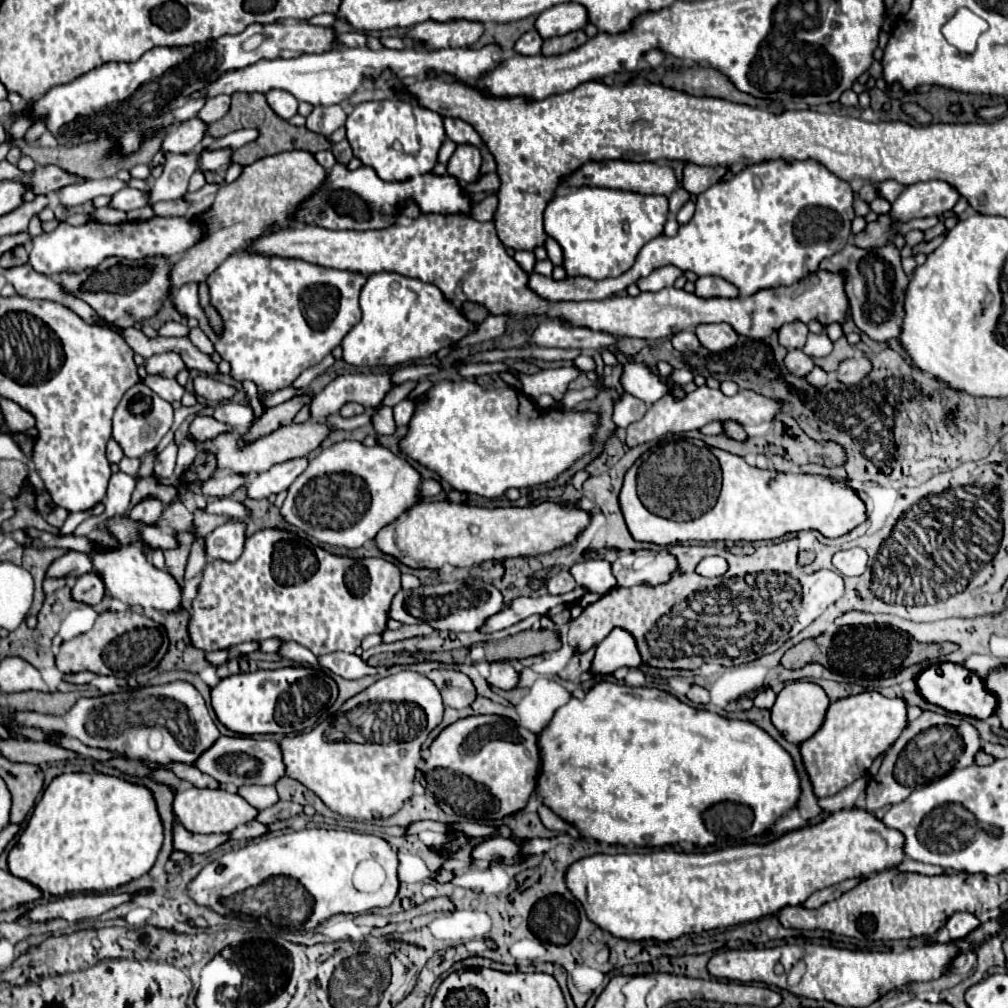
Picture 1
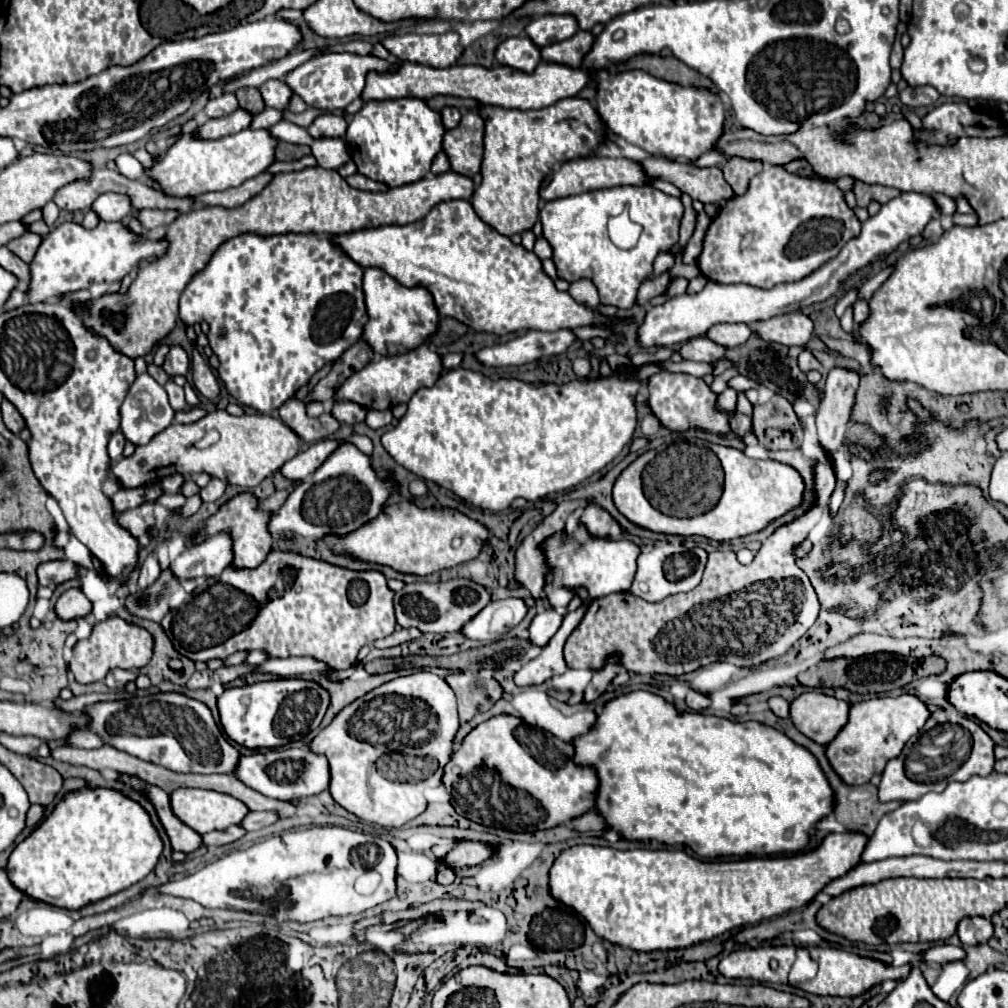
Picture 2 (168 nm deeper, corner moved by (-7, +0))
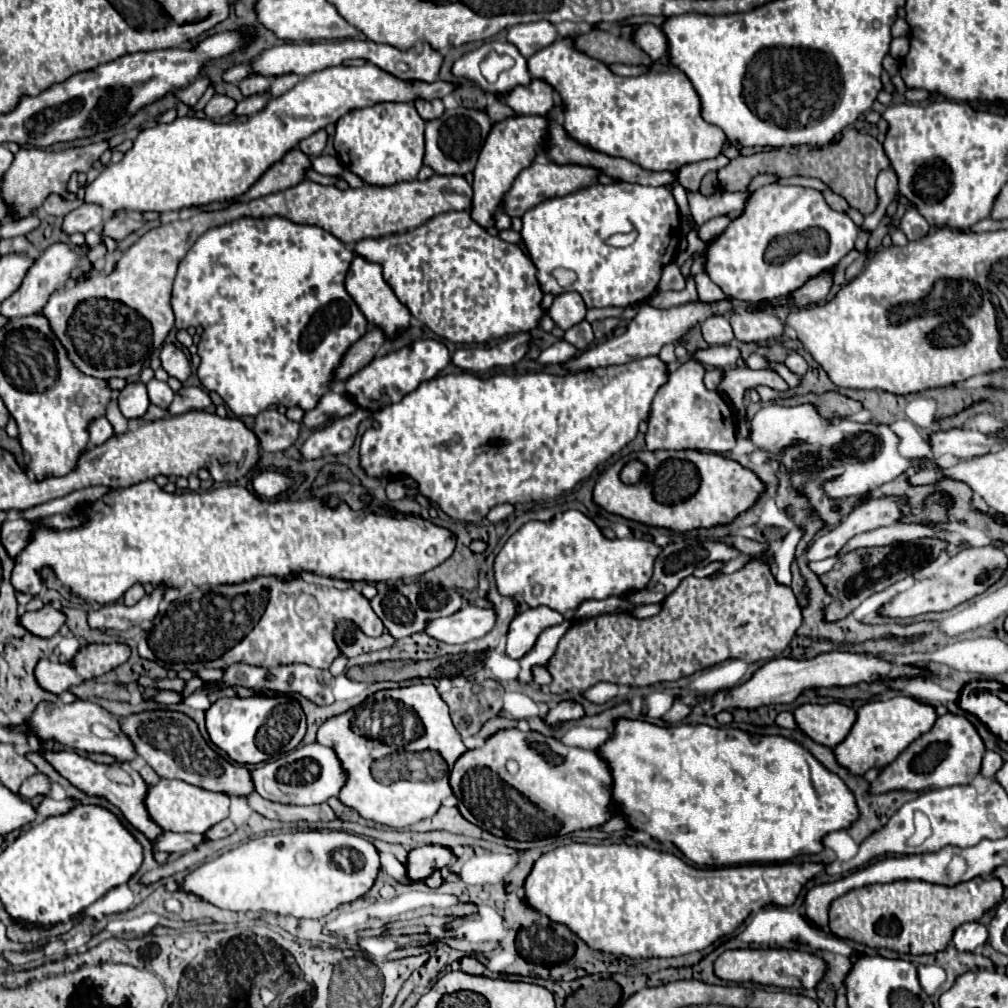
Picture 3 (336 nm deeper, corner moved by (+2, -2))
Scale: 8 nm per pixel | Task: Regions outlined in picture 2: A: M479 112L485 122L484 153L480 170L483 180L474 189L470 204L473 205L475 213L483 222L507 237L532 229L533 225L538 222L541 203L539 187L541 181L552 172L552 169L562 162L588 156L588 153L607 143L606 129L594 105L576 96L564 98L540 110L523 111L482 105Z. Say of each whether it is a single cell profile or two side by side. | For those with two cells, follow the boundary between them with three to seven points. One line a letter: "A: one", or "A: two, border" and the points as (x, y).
A: one

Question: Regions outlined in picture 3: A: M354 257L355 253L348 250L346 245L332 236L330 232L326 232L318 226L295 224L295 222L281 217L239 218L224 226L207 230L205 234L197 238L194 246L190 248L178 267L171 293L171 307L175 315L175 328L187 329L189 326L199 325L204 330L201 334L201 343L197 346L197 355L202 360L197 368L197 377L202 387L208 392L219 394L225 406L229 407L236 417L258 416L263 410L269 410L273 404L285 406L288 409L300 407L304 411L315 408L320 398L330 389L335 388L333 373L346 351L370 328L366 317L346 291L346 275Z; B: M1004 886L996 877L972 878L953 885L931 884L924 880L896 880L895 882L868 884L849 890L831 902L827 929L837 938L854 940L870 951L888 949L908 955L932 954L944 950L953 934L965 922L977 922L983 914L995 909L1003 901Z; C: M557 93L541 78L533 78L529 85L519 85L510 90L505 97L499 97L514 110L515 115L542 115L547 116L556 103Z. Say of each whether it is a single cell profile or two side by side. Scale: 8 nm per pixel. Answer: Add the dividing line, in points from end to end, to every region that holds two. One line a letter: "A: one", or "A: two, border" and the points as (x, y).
A: one
B: one
C: one

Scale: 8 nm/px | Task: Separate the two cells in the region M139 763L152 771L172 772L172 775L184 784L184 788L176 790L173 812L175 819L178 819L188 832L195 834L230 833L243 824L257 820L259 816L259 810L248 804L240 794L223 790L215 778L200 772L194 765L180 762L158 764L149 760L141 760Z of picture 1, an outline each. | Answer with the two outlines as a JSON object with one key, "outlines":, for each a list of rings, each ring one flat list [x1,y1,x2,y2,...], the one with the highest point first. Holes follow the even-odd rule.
{"outlines":[[[141,760,139,763,144,767,152,769,152,771,159,770,172,772,172,775,176,776,176,779,181,780,181,783,187,787,196,787,200,789,215,789,220,787,215,778,212,778,212,776,209,776,208,774,204,774,204,772,200,772,194,765,183,764,180,762,158,764,149,760]],[[184,786,177,789,173,812,175,819,178,819,188,832,195,834,230,833,243,824,257,820,259,816,259,810,248,804,240,794,227,792,220,787,200,789]]]}

